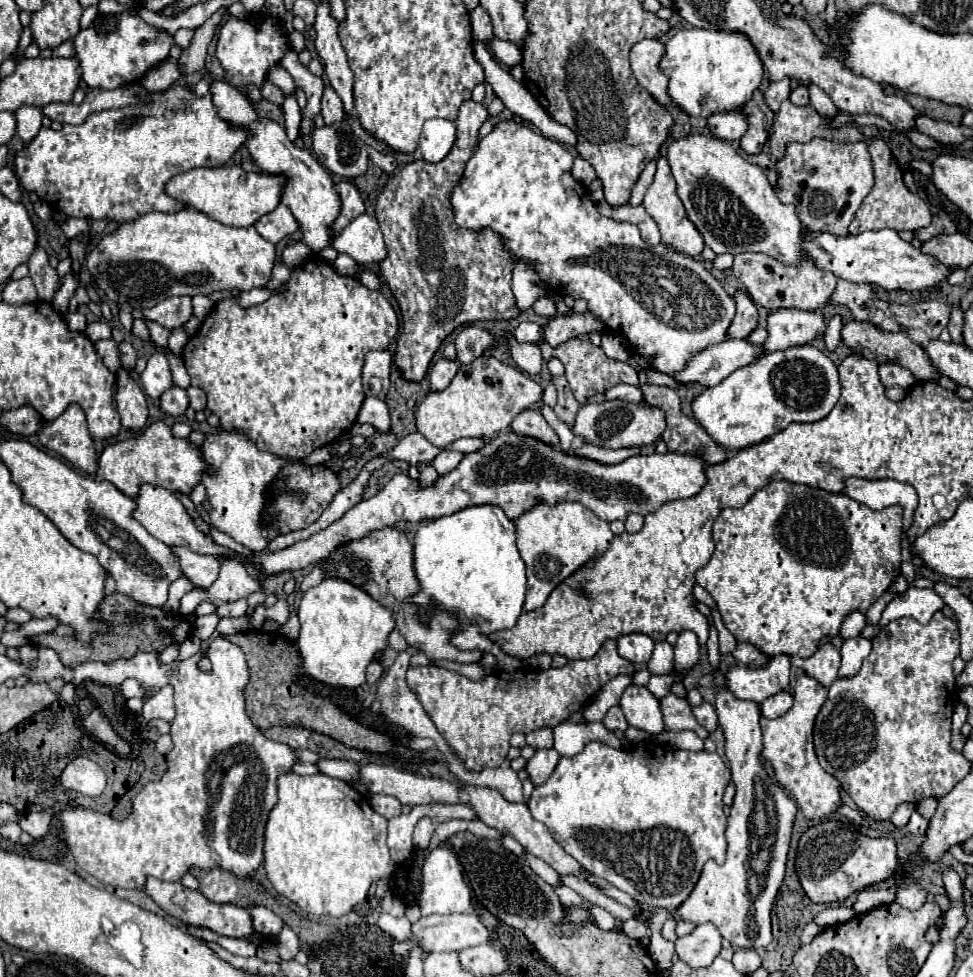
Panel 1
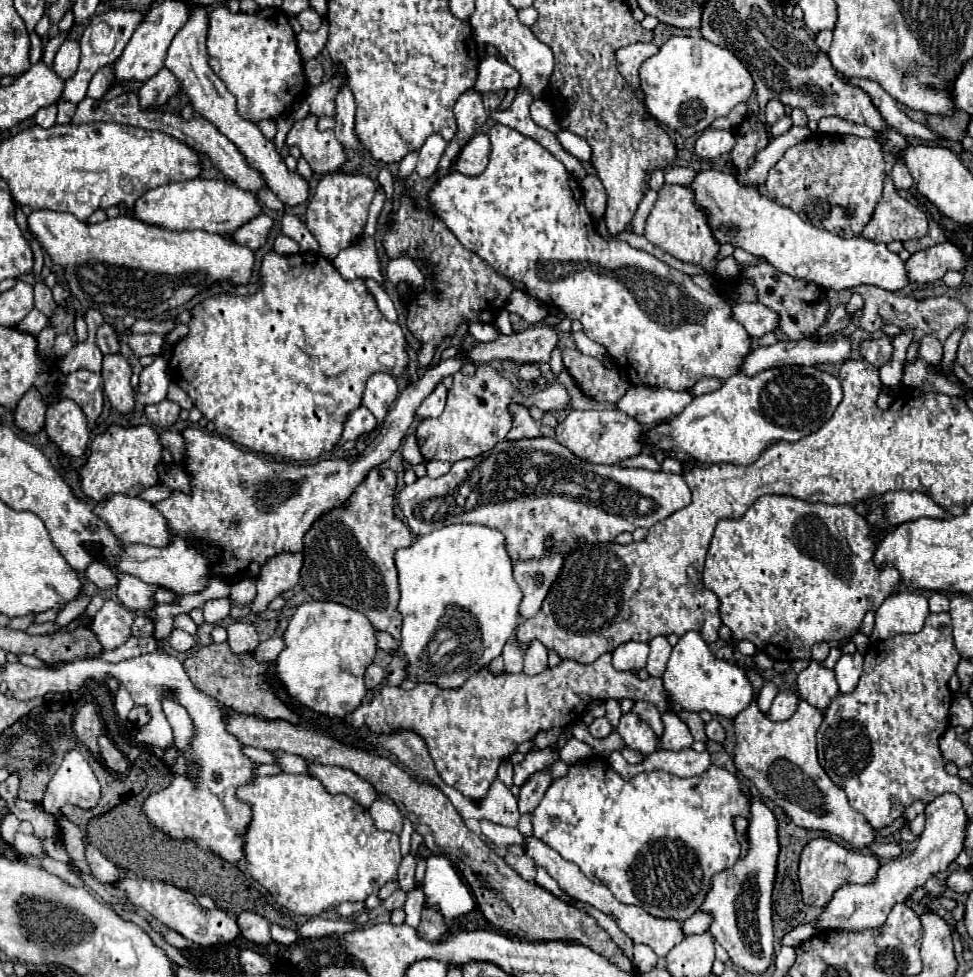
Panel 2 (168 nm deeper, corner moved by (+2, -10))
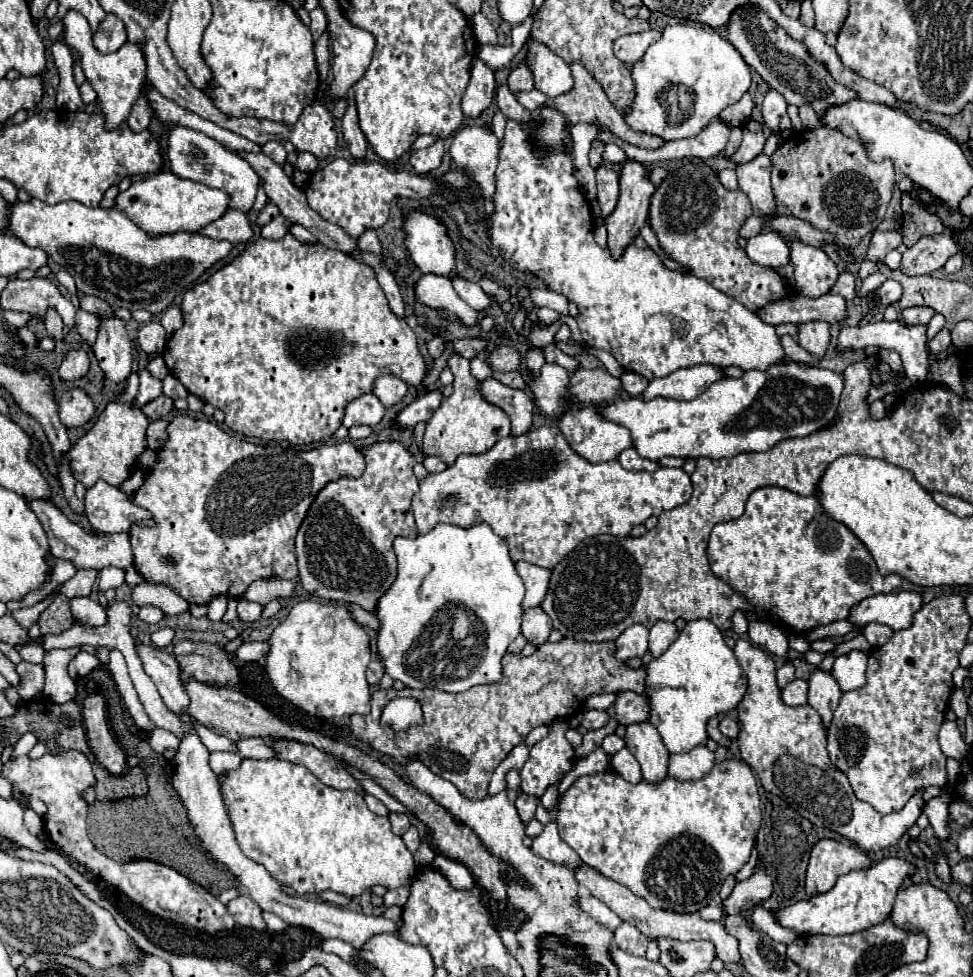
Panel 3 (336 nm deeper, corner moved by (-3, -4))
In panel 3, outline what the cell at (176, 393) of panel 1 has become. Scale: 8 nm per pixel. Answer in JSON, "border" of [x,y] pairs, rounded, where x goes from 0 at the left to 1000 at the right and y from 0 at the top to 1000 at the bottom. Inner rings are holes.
{"border":[[[164,405],[164,407],[152,411],[152,414],[146,418],[146,422],[148,422],[154,430],[169,428],[169,426],[173,426],[177,420],[179,420],[179,409],[173,407],[173,405]]]}

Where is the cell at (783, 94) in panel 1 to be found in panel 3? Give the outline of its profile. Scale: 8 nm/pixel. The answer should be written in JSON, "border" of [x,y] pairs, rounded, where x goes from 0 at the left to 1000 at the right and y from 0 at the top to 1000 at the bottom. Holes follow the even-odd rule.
{"border":[[[791,92],[785,100],[785,106],[783,106],[783,119],[785,119],[785,127],[791,131],[791,133],[800,133],[800,127],[802,127],[802,121],[808,117],[808,102],[806,98],[802,98],[802,94],[798,92]]]}

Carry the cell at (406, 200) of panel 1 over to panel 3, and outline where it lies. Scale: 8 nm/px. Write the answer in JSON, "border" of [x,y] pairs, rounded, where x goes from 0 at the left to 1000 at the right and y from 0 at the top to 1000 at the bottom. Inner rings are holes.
{"border":[[[489,59],[485,66],[485,76],[483,84],[479,88],[479,94],[475,98],[475,115],[481,121],[491,121],[506,104],[508,100],[508,76],[504,70],[497,70],[493,61]]]}

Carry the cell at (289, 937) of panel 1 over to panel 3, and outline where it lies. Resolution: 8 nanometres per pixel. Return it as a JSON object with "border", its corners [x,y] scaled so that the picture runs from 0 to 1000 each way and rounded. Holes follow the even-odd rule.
{"border":[[[271,933],[271,942],[275,946],[275,952],[280,952],[280,954],[292,954],[296,950],[296,946],[288,938],[284,938],[280,933]]]}

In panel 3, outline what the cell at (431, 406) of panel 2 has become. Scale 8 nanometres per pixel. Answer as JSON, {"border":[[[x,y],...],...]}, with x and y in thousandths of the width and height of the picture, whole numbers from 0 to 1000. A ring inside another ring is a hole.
{"border":[[[444,397],[438,403],[430,405],[425,411],[421,411],[413,422],[409,422],[407,430],[411,438],[425,438],[430,432],[438,432],[454,414],[454,399]]]}

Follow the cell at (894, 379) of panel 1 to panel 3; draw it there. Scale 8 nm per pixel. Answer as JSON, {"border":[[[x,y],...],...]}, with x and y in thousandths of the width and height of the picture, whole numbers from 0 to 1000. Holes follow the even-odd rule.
{"border":[[[931,315],[925,323],[925,330],[931,334],[952,334],[960,323],[958,315]]]}

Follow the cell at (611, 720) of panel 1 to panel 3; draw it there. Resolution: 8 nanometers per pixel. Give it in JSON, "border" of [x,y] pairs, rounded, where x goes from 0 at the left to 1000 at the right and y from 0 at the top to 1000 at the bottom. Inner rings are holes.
{"border":[[[602,727],[596,743],[598,743],[600,749],[602,747],[615,747],[615,745],[621,745],[625,737],[627,737],[627,731],[625,729],[619,729],[619,727]]]}

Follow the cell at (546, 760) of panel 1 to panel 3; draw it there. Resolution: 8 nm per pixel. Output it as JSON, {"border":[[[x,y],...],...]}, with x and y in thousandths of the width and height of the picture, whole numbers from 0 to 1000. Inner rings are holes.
{"border":[[[534,813],[532,817],[530,817],[530,829],[532,829],[532,833],[534,833],[534,837],[539,839],[539,843],[543,841],[543,839],[547,839],[549,837],[549,831],[551,831],[551,825],[553,825],[553,821],[555,821],[555,817],[553,815],[545,815],[545,813]]]}

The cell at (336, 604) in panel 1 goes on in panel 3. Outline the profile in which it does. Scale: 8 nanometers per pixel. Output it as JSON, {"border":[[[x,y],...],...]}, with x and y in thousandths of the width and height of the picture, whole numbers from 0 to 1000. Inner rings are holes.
{"border":[[[323,614],[306,616],[298,628],[286,639],[277,651],[277,667],[273,671],[273,690],[288,712],[304,721],[319,733],[351,735],[356,731],[380,729],[380,702],[376,698],[376,682],[380,678],[380,651],[362,633],[358,620],[329,618]]]}

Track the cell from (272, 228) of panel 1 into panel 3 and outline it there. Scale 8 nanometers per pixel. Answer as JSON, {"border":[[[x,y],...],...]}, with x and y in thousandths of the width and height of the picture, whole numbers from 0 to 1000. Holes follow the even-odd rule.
{"border":[[[234,215],[226,225],[214,229],[206,235],[208,240],[220,246],[234,246],[236,250],[251,250],[257,248],[261,242],[261,231],[253,217],[249,215]]]}

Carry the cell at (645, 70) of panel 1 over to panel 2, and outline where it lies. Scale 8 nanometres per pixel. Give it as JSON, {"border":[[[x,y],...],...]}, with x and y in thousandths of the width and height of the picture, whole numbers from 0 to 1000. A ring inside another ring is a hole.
{"border":[[[655,43],[655,45],[646,45],[634,51],[632,61],[634,61],[634,72],[638,74],[638,78],[651,88],[657,90],[657,78],[655,72],[657,68],[671,55],[675,55],[677,49],[671,43]]]}

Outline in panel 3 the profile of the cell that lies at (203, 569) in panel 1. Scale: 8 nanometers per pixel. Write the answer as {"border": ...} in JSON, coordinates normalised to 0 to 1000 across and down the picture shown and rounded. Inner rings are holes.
{"border":[[[33,512],[31,520],[37,524],[39,532],[43,534],[43,538],[49,547],[51,565],[55,571],[74,573],[78,577],[78,581],[99,581],[99,583],[105,583],[109,579],[119,579],[119,581],[132,583],[138,579],[132,547],[99,547],[99,542],[86,542],[84,538],[72,534],[53,514],[47,514],[47,512]]]}

